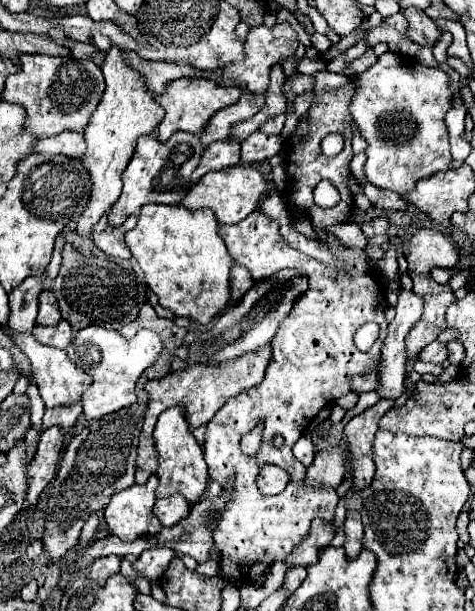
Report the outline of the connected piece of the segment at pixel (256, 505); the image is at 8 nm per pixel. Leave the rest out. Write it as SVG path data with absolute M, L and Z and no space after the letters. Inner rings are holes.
M259 209L245 217L241 223L221 225L219 235L225 241L233 261L245 265L255 281L271 277L285 267L295 267L299 271L307 271L309 275L307 293L297 299L293 311L279 325L271 341L273 357L267 365L263 383L231 397L207 423L203 453L209 465L209 477L221 483L223 491L229 493L229 501L221 511L221 521L213 531L213 543L219 551L221 575L229 583L247 585L263 577L275 561L285 561L285 557L289 557L291 551L303 539L307 539L311 521L315 517L333 521L333 513L339 501L337 491L303 485L307 469L293 457L291 445L303 435L319 409L349 393L349 379L353 375L369 371L379 361L381 345L387 333L387 301L385 289L373 279L375 271L369 267L369 259L361 249L345 249L341 253L333 253L335 259L343 265L341 269L333 269L291 249L279 233L279 223L263 215ZM367 321L377 321L381 333L371 351L361 353L353 343L353 335ZM257 423L265 425L263 445L257 455L247 457L239 449L239 441ZM275 435L285 439L283 447L279 449L273 445ZM265 463L283 467L289 473L289 483L283 493L259 493L255 479Z

